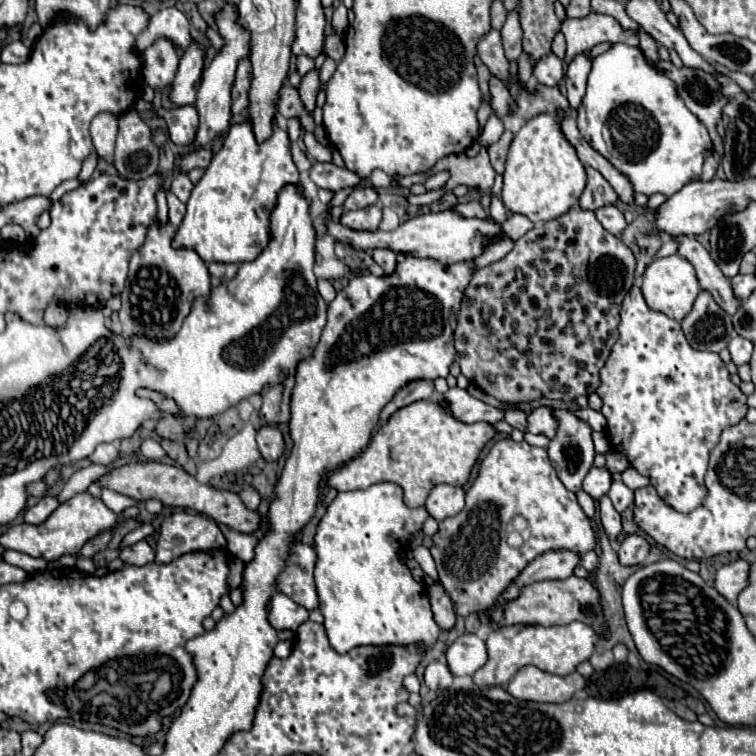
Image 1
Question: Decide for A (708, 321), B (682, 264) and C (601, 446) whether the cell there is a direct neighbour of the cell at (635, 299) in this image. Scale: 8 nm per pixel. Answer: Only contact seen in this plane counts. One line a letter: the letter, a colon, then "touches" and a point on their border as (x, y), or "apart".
A: touches (693, 346)
B: touches (655, 310)
C: touches (608, 440)

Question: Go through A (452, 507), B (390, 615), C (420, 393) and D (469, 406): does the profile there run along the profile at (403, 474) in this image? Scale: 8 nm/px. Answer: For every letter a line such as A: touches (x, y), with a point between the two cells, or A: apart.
A: touches (437, 484)
B: touches (390, 482)
C: touches (406, 406)
D: touches (457, 418)

